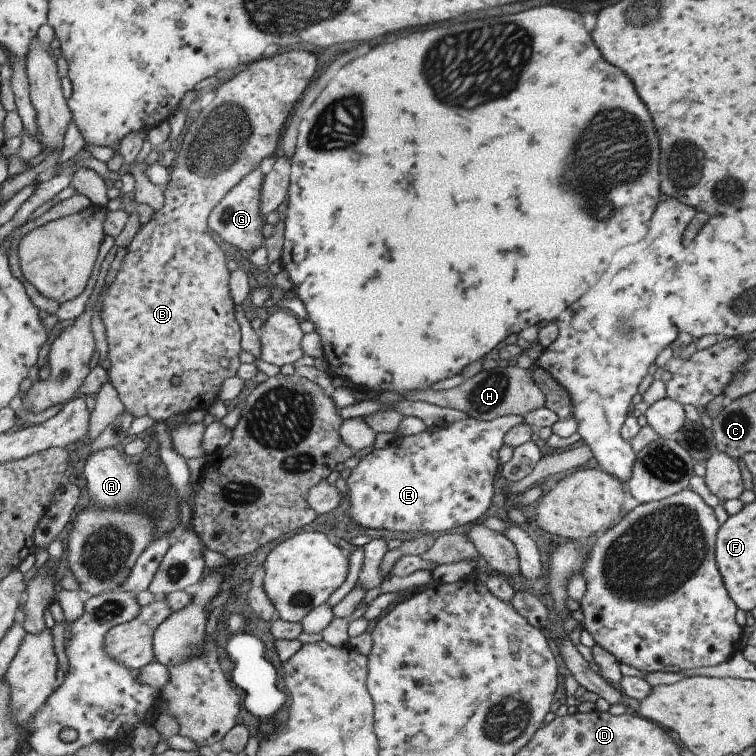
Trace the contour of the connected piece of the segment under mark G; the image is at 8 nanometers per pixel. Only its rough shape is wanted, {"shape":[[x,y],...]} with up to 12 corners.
{"shape":[[250,172],[216,206],[210,228],[241,250],[265,244],[265,174]]}

